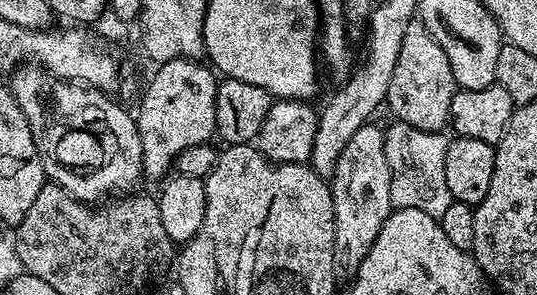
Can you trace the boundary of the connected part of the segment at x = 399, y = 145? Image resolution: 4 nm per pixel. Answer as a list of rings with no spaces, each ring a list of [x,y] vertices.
[[[399,120],[385,129],[385,158],[391,171],[391,199],[399,209],[418,209],[440,219],[453,201],[447,187],[445,156],[450,138],[444,132],[419,131]]]

